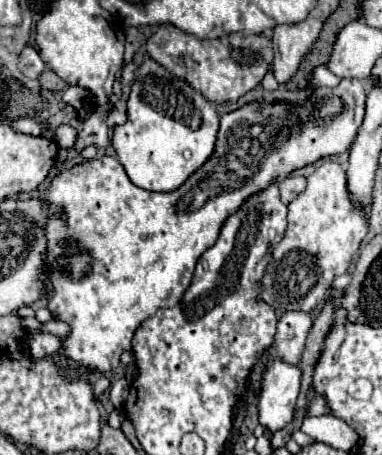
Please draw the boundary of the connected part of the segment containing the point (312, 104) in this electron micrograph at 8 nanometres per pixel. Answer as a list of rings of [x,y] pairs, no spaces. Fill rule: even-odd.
[[[342,78],[336,88],[314,88],[312,94],[304,104],[290,104],[290,102],[250,102],[244,104],[232,112],[226,112],[220,116],[220,128],[216,136],[216,148],[212,156],[176,190],[172,192],[150,192],[134,186],[114,156],[98,156],[94,160],[76,164],[68,170],[62,170],[50,184],[46,200],[50,202],[50,208],[64,208],[68,214],[68,220],[56,220],[50,218],[48,222],[48,240],[50,240],[50,252],[48,262],[54,266],[54,272],[50,276],[52,284],[52,296],[48,300],[48,308],[58,314],[60,320],[68,322],[72,332],[64,340],[64,350],[68,360],[96,368],[100,372],[110,372],[120,364],[120,354],[124,350],[130,350],[132,336],[136,328],[152,316],[162,306],[176,306],[186,292],[196,260],[202,256],[204,250],[208,250],[220,234],[222,224],[228,216],[240,210],[240,206],[252,196],[262,190],[266,190],[276,178],[286,178],[294,170],[304,168],[308,164],[318,162],[324,156],[342,154],[350,148],[350,144],[356,138],[356,132],[364,120],[364,102],[366,102],[366,82],[354,80],[354,78]],[[324,98],[336,98],[338,108],[336,114],[326,116],[324,104],[320,100]],[[74,238],[76,248],[86,250],[92,254],[92,272],[78,280],[70,282],[60,272],[64,270],[66,262],[62,262],[60,254],[66,250],[58,246],[60,240]]]

